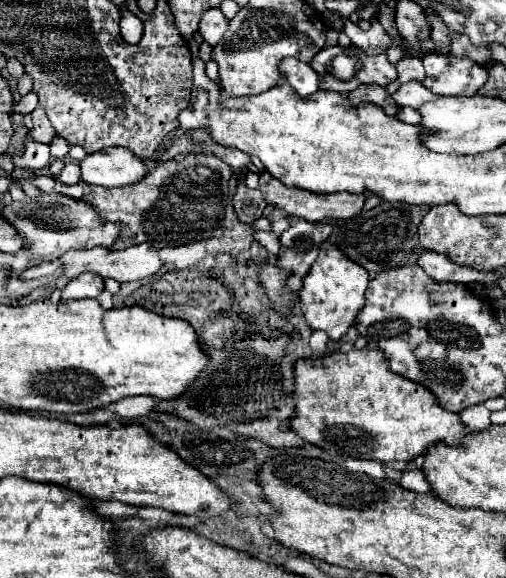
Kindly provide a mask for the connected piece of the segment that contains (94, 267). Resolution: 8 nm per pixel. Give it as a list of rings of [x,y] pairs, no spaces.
[[[135,244],[123,250],[107,250],[107,248],[89,248],[89,250],[69,250],[67,254],[63,254],[61,258],[53,260],[53,262],[43,262],[39,266],[31,266],[23,272],[23,280],[33,280],[33,278],[41,278],[41,276],[49,276],[53,274],[57,268],[63,268],[63,276],[73,280],[83,272],[95,272],[103,278],[113,278],[117,282],[131,282],[131,280],[143,280],[147,276],[153,276],[155,272],[159,272],[159,268],[163,266],[157,248],[151,248],[149,244]]]

